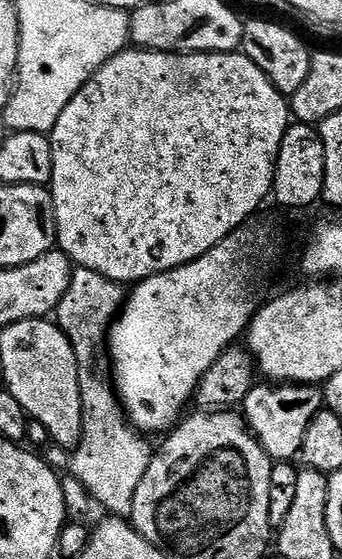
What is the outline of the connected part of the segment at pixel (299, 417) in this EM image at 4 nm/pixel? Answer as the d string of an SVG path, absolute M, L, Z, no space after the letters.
M264 380L253 386L246 396L242 403L242 417L273 463L291 463L301 453L310 420L314 420L325 402L324 391L319 385Z

